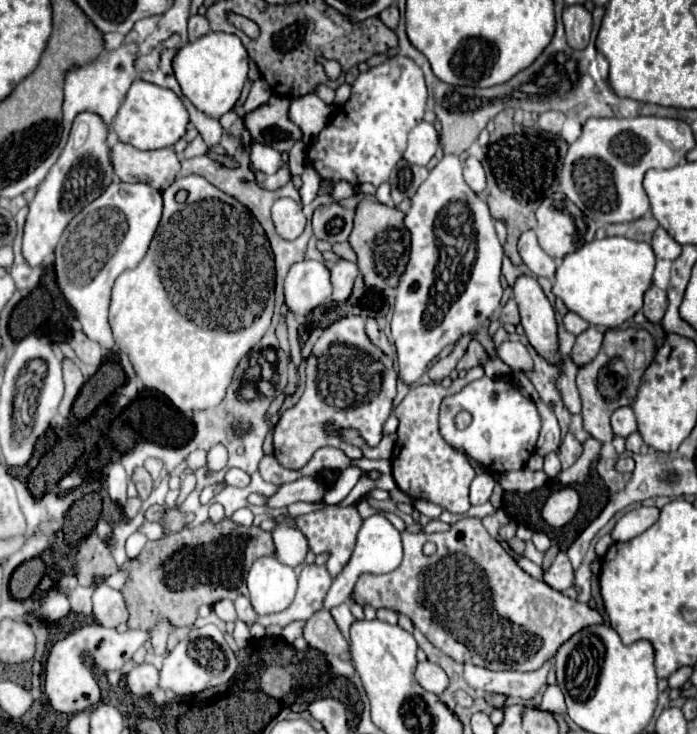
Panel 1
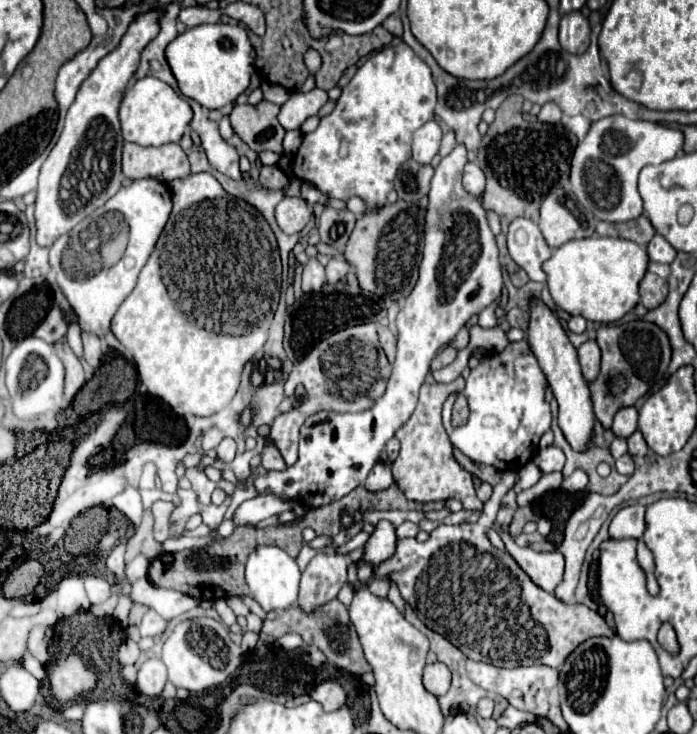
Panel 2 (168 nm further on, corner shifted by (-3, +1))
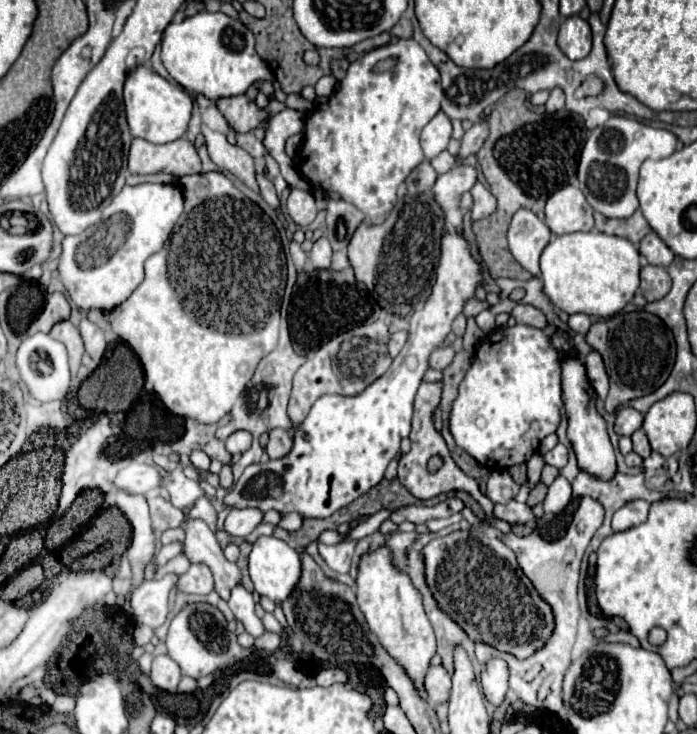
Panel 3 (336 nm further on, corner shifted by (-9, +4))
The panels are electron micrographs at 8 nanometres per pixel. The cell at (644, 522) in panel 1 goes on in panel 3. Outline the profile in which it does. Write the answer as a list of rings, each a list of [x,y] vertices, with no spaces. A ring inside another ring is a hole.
[[[632,500],[630,504],[624,504],[612,518],[614,532],[622,532],[622,530],[642,524],[648,516],[648,508],[650,504],[646,500]]]

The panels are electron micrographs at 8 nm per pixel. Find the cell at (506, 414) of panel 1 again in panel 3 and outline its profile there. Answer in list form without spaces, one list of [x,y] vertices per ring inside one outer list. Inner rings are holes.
[[[518,324],[514,328],[498,328],[494,330],[492,334],[488,334],[480,346],[476,348],[476,354],[474,354],[474,362],[470,366],[470,370],[466,372],[462,384],[460,384],[460,390],[458,390],[458,398],[452,406],[452,414],[450,414],[450,432],[456,440],[456,444],[468,452],[472,458],[476,458],[482,466],[490,468],[490,470],[508,470],[510,466],[514,464],[522,464],[522,462],[528,462],[540,448],[540,442],[556,432],[558,424],[560,424],[560,406],[562,406],[562,388],[560,388],[560,354],[552,348],[550,344],[550,336],[544,332],[544,330],[538,330],[538,328],[532,328],[532,326],[524,326],[524,324]]]

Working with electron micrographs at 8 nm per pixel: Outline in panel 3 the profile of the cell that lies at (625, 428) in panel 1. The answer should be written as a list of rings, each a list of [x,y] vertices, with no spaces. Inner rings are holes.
[[[630,406],[628,408],[620,408],[616,412],[614,430],[616,430],[618,436],[632,436],[642,426],[642,422],[644,422],[644,416],[638,410],[634,410]]]

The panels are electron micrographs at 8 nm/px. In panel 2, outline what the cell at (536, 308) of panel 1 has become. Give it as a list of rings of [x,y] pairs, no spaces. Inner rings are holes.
[[[532,299],[532,307],[530,307],[530,327],[526,331],[528,335],[528,343],[532,353],[536,355],[540,369],[544,371],[548,385],[558,401],[558,425],[566,437],[566,441],[570,443],[570,447],[574,451],[586,451],[592,437],[594,437],[594,413],[592,413],[592,401],[590,401],[590,389],[588,383],[582,377],[580,371],[580,363],[578,363],[578,355],[574,345],[570,343],[566,331],[562,329],[560,321],[554,317],[554,313],[540,301],[540,299]]]

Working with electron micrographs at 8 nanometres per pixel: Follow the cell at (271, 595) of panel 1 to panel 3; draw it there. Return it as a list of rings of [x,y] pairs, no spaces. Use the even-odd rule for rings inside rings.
[[[260,536],[250,552],[250,578],[254,582],[254,590],[260,596],[268,596],[276,604],[282,604],[286,596],[294,590],[294,584],[298,584],[302,574],[302,562],[298,552],[288,546],[284,540],[278,540],[274,536]]]

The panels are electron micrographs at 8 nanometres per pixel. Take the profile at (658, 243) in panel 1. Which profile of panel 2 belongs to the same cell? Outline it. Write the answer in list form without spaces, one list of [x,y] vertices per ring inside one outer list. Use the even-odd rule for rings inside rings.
[[[654,235],[652,241],[646,245],[646,253],[648,253],[648,259],[654,261],[654,263],[672,263],[672,259],[676,257],[676,251],[674,247],[662,237],[662,235]]]

